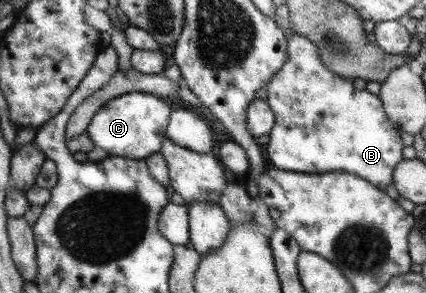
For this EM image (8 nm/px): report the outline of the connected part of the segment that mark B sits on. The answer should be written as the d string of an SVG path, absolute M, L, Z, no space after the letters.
M295 33L289 35L288 61L273 74L273 78L269 78L269 86L265 89L267 99L264 103L274 114L274 125L268 134L270 141L263 147L267 159L271 161L270 166L279 168L280 171L301 171L307 174L343 171L350 175L359 175L361 179L368 180L381 190L393 181L393 171L403 160L403 143L399 133L391 127L380 96L371 95L366 90L355 93L351 81L325 67L316 44L307 37Z

